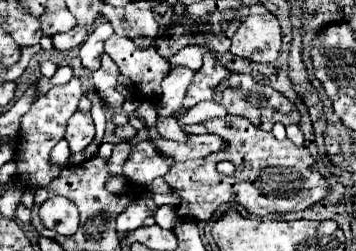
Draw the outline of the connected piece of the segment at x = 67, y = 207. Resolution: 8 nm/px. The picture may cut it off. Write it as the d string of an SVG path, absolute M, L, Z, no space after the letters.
M51 197L43 203L39 211L45 227L55 229L61 235L73 235L79 227L79 213L77 205L71 203L67 197Z

